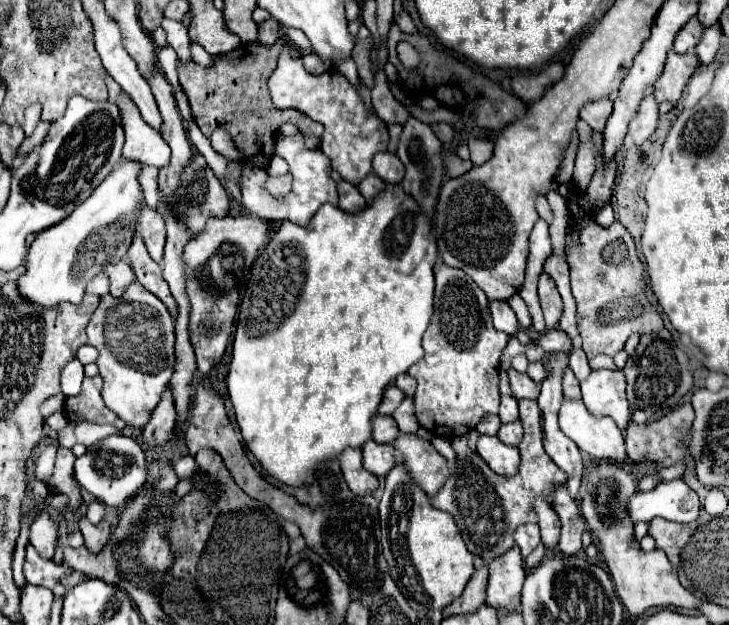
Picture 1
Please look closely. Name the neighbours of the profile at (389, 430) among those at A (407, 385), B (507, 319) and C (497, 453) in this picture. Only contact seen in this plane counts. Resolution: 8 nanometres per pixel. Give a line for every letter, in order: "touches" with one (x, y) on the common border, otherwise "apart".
A: apart
B: apart
C: apart

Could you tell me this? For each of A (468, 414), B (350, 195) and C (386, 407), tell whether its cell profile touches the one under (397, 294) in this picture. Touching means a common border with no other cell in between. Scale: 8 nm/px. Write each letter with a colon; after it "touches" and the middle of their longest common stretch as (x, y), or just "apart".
A: touches (431, 315)
B: touches (348, 212)
C: touches (382, 397)

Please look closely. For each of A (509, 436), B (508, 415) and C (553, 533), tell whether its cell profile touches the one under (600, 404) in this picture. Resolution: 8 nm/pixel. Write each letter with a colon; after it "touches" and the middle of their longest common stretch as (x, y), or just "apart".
A: apart
B: apart
C: apart

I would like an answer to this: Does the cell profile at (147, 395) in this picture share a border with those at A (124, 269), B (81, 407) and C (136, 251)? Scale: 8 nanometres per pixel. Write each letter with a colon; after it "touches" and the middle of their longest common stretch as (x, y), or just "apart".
A: touches (122, 294)
B: touches (105, 403)
C: touches (163, 304)

